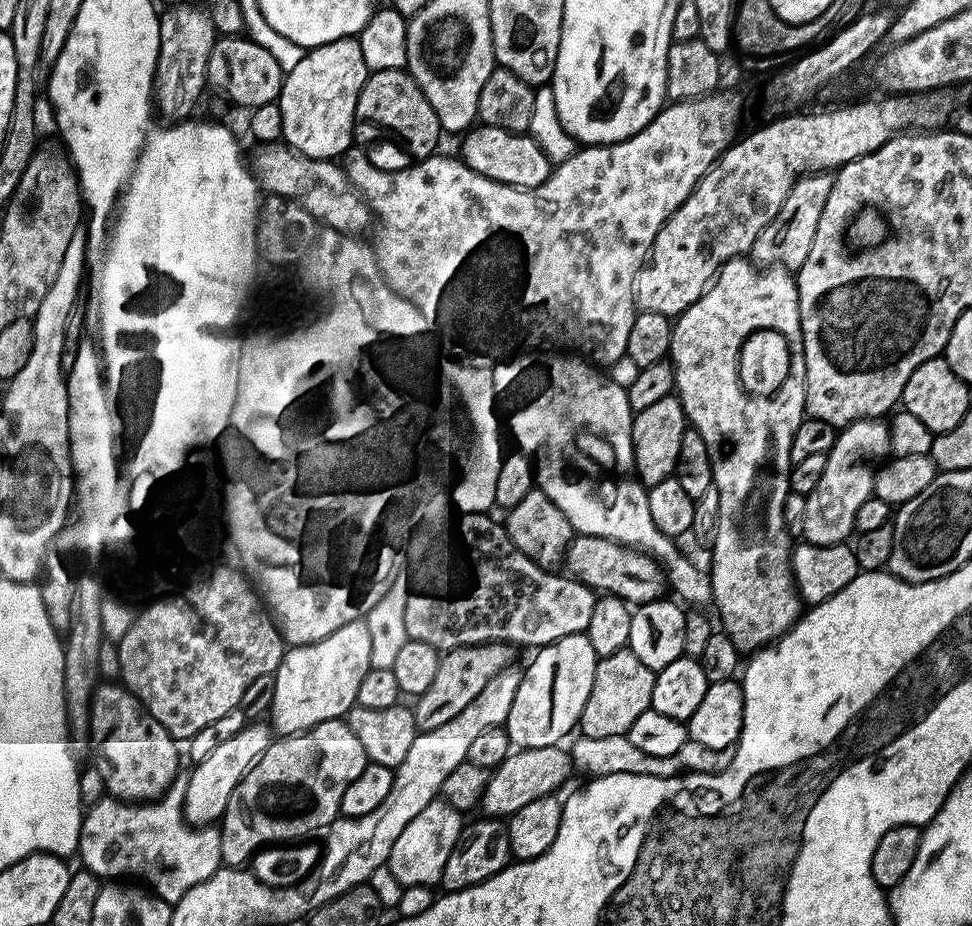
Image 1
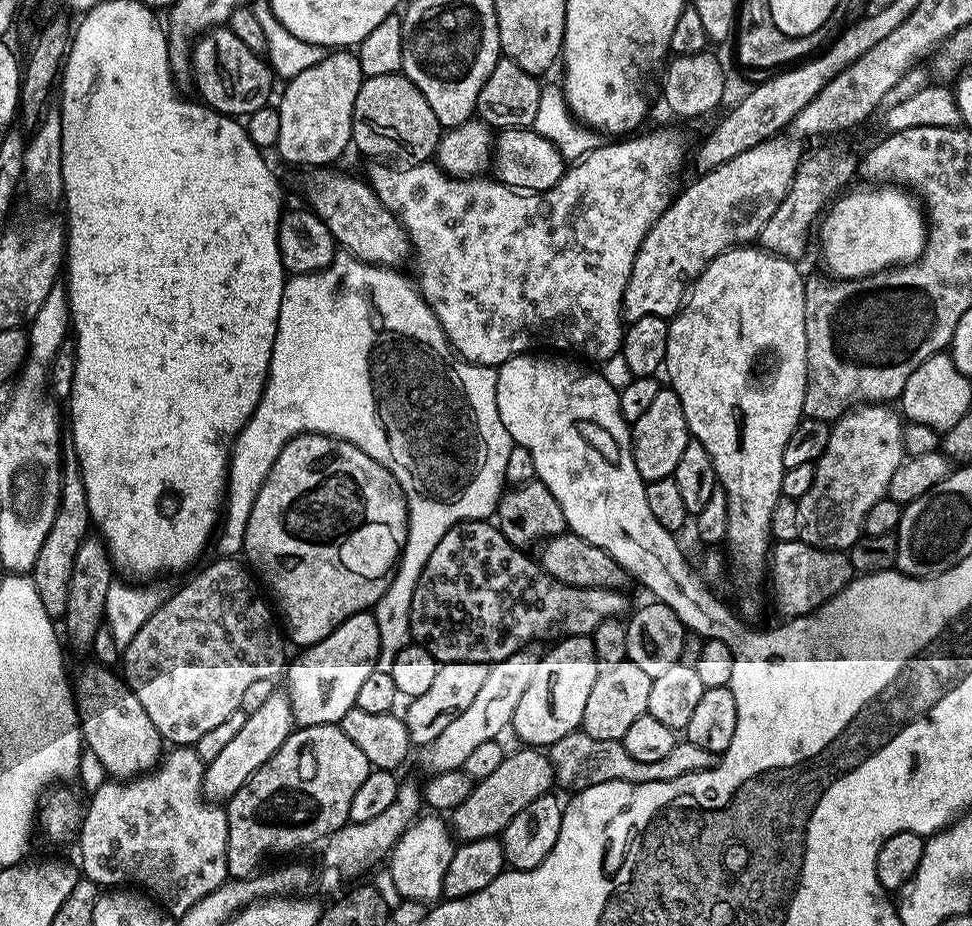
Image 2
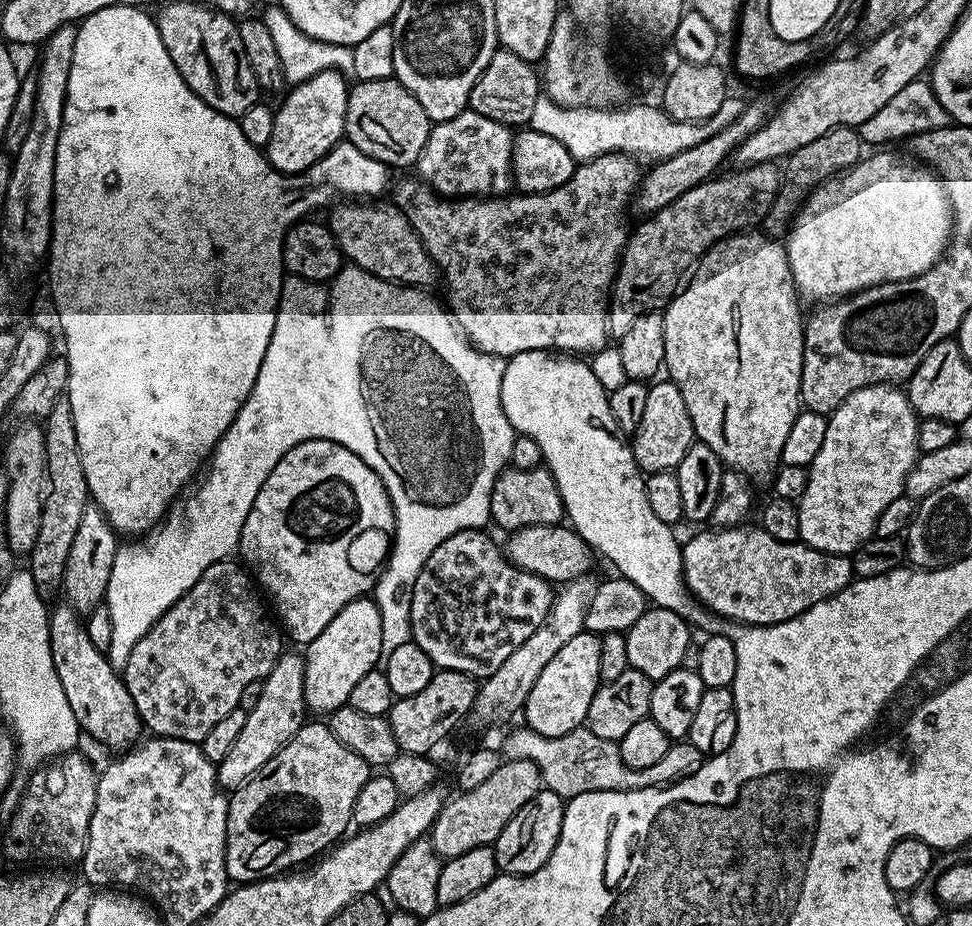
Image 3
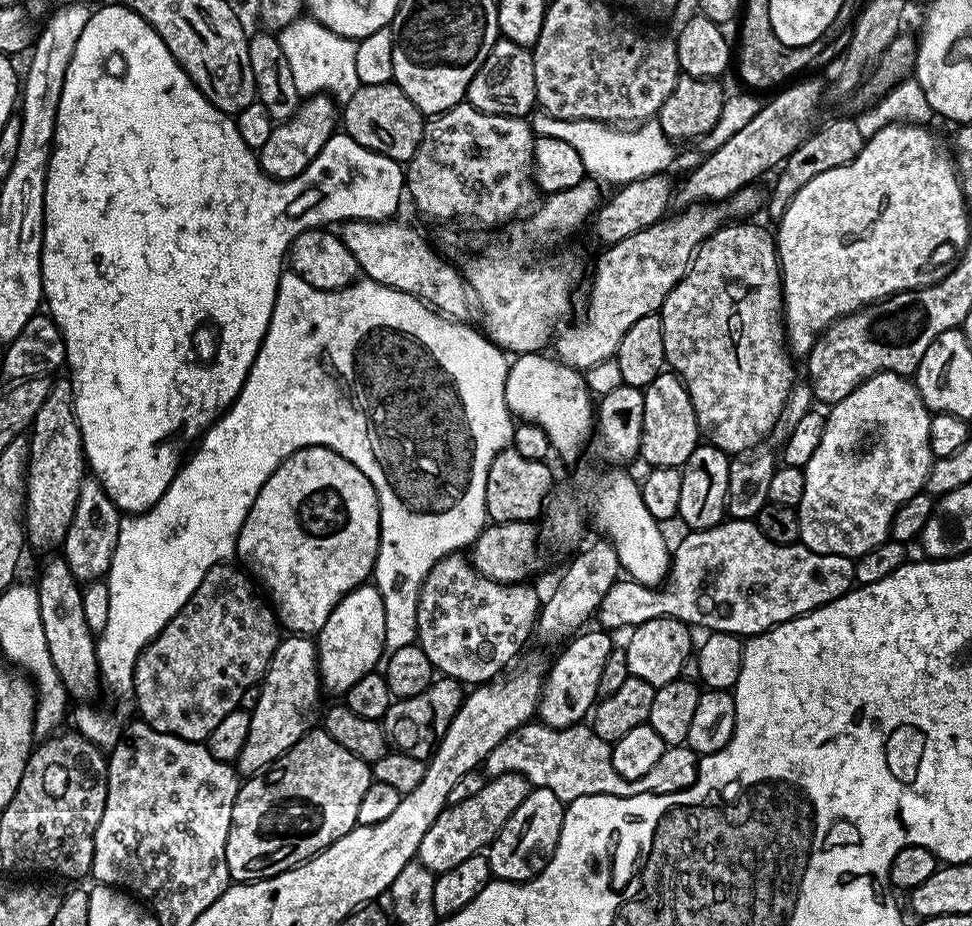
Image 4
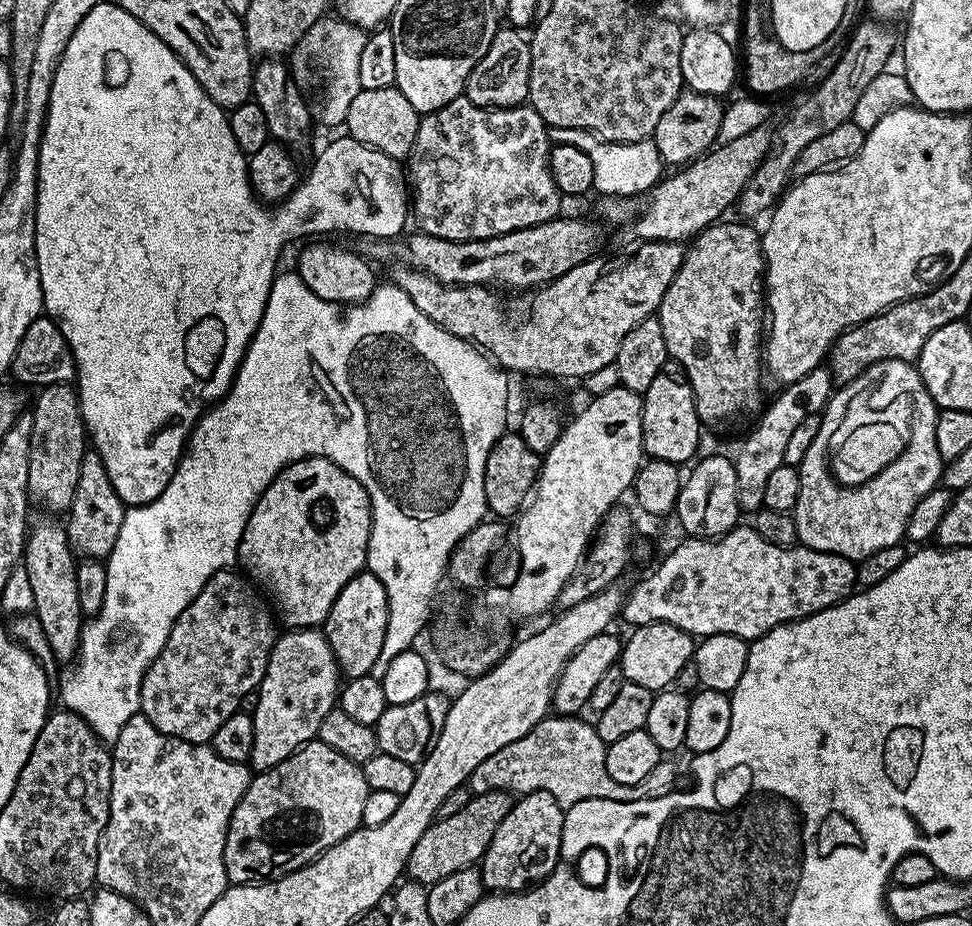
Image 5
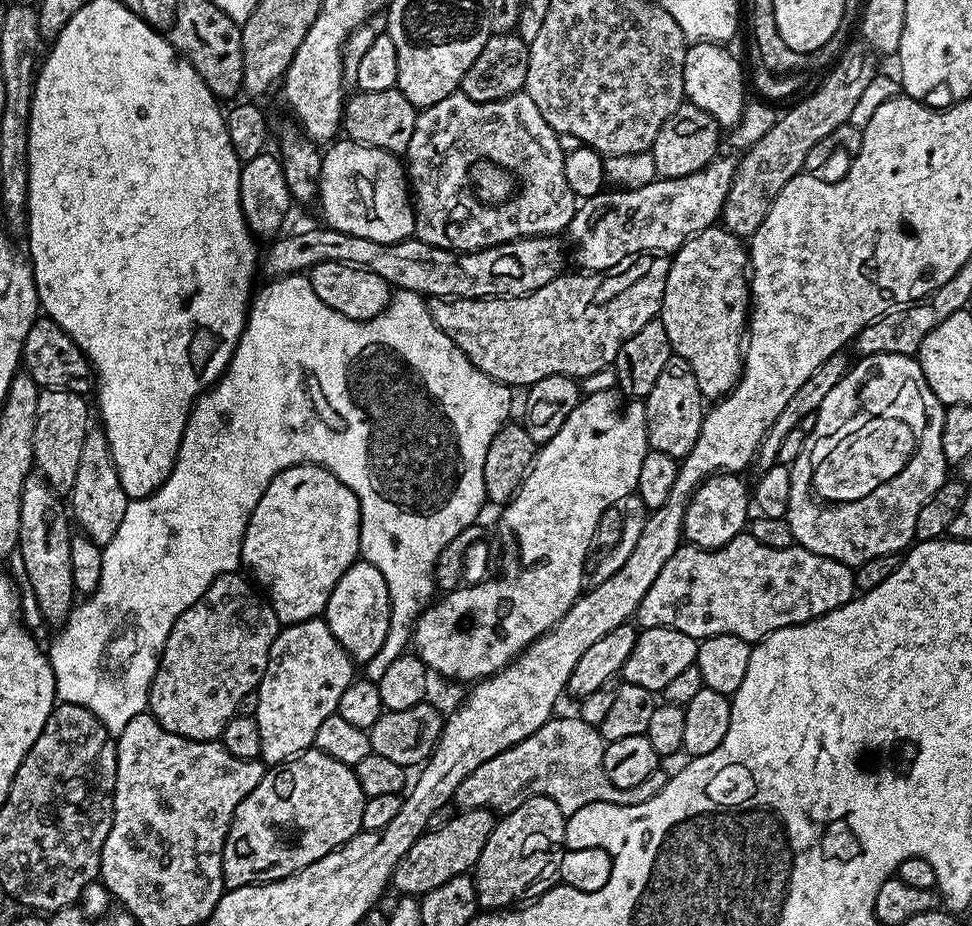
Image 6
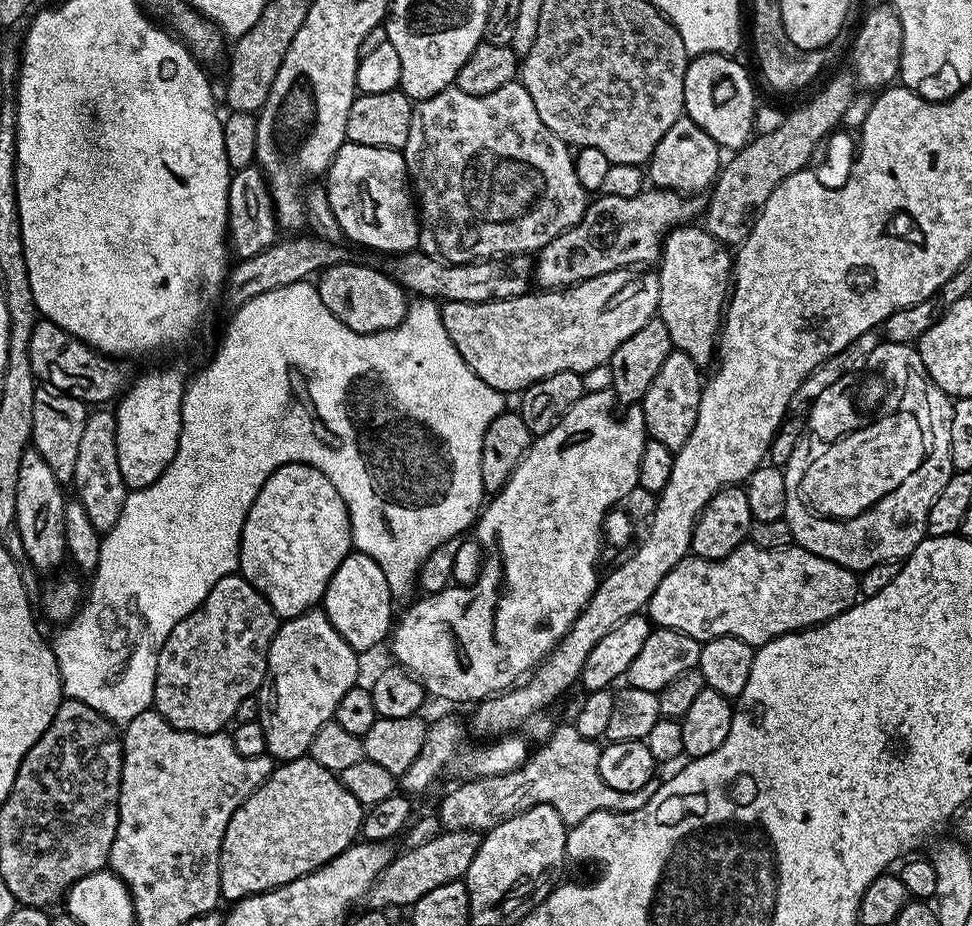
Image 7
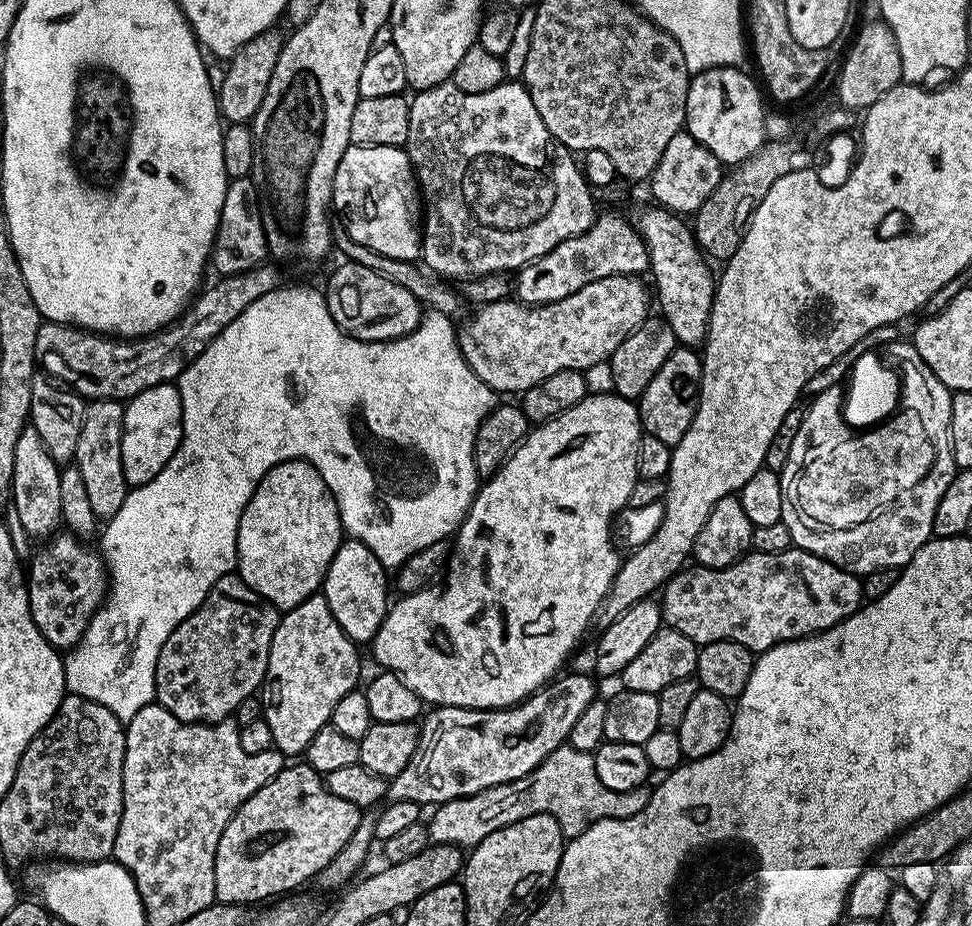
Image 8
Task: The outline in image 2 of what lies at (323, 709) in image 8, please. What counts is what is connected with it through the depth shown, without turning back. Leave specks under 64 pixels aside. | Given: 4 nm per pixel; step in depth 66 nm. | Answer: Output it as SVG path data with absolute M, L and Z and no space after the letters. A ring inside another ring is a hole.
M280 690L280 692L270 693L252 713L249 711L245 715L242 722L242 732L236 734L232 739L231 751L223 755L221 759L214 759L207 763L204 770L204 799L209 802L227 802L240 789L241 784L247 782L250 774L254 774L256 764L252 762L244 764L256 752L255 742L248 740L250 732L256 732L257 742L264 744L263 755L269 757L280 749L282 742L286 742L286 738L292 731L294 731L294 721L287 691Z

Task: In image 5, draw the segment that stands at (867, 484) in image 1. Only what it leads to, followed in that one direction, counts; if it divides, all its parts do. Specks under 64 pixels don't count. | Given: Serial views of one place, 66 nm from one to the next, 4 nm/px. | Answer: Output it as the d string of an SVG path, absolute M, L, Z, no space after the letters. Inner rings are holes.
M907 360L878 362L871 374L849 380L843 388L845 396L840 400L840 408L844 413L833 418L830 430L820 431L810 450L806 450L806 458L802 458L798 466L802 490L798 490L794 515L798 541L803 547L859 562L870 554L878 554L878 550L886 550L886 546L901 543L905 539L904 531L910 522L910 514L914 514L914 506L918 506L918 502L922 502L922 498L941 483L942 461L938 454L938 441L934 438L938 409L922 382L919 367ZM906 404L914 404L914 414L908 412ZM858 424L864 424L866 428L890 426L900 438L900 448L874 472L878 474L874 482L862 490L842 494L842 490L836 488L838 480L830 472L822 454L830 438L834 456L844 460L844 438L850 434L850 426Z

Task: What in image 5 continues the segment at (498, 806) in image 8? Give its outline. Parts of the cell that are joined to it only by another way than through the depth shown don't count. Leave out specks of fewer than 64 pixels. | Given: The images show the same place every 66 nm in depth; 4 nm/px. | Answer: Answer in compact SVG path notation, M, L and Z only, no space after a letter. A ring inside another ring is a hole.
M552 714L544 718L538 726L532 728L519 739L497 754L492 754L473 770L468 777L467 787L476 794L488 794L494 790L506 790L521 796L532 792L546 792L554 795L560 808L567 809L582 800L602 798L610 801L640 801L663 795L674 780L676 768L671 759L661 759L651 774L638 784L620 784L614 782L604 769L604 756L607 747L604 740L598 738L595 727L580 720L581 717Z

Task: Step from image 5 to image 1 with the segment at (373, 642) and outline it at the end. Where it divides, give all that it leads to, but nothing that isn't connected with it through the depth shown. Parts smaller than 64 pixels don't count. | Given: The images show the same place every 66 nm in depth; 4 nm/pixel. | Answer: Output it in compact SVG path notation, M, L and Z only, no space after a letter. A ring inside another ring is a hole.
M367 619L346 622L346 626L338 626L334 634L318 642L297 644L287 651L275 665L270 691L270 727L277 737L303 736L322 722L347 717L357 707L358 686L373 668L370 662L370 630Z

